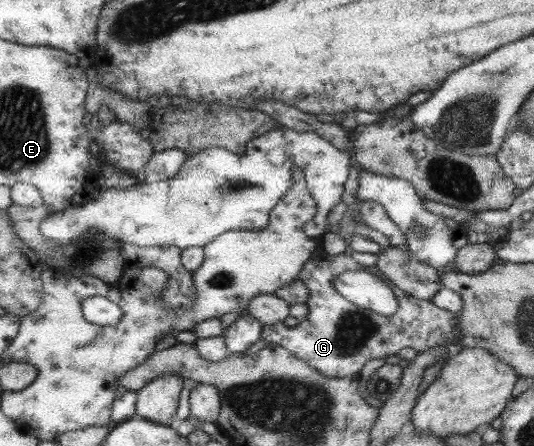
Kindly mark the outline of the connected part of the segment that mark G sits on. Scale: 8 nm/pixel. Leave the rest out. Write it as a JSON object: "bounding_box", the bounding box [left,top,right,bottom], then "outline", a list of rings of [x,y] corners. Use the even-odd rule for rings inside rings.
{"bounding_box":[263,252,459,379],"outline":[[[323,252],[312,256],[299,276],[309,290],[309,300],[306,302],[308,315],[293,328],[286,327],[283,322],[266,326],[263,338],[267,344],[287,348],[288,352],[299,360],[306,361],[324,377],[340,379],[358,377],[368,361],[395,356],[403,348],[413,348],[421,353],[445,344],[452,345],[458,340],[459,320],[454,313],[439,308],[434,301],[408,296],[398,286],[394,286],[376,265],[367,266],[364,271],[376,275],[388,284],[398,302],[397,312],[386,317],[345,300],[333,283],[342,272],[348,271],[348,266],[343,262],[344,255]]]}

